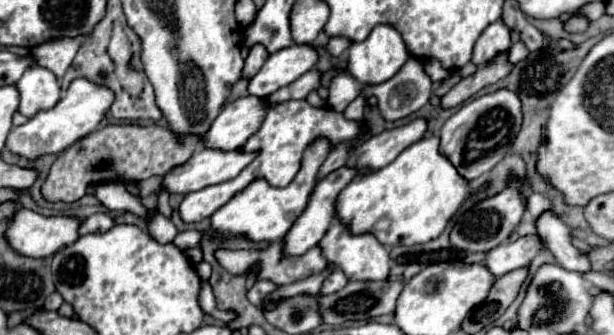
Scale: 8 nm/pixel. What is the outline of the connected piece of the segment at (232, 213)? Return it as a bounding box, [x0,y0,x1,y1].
[210,138,330,242]

